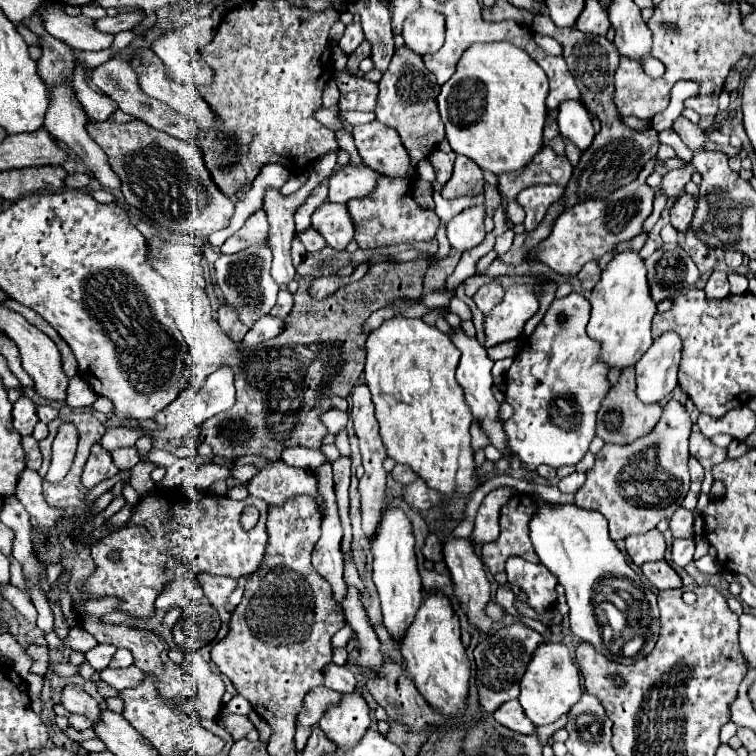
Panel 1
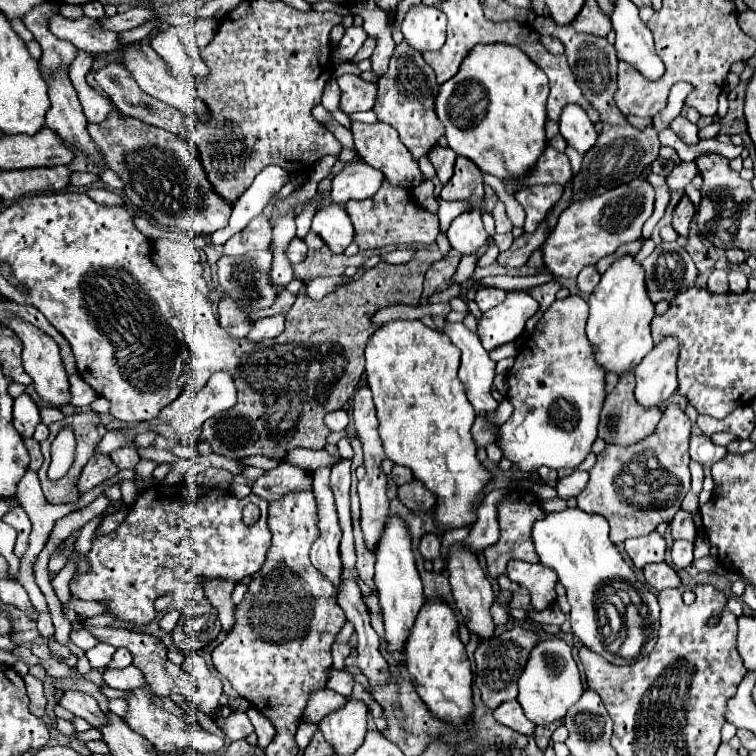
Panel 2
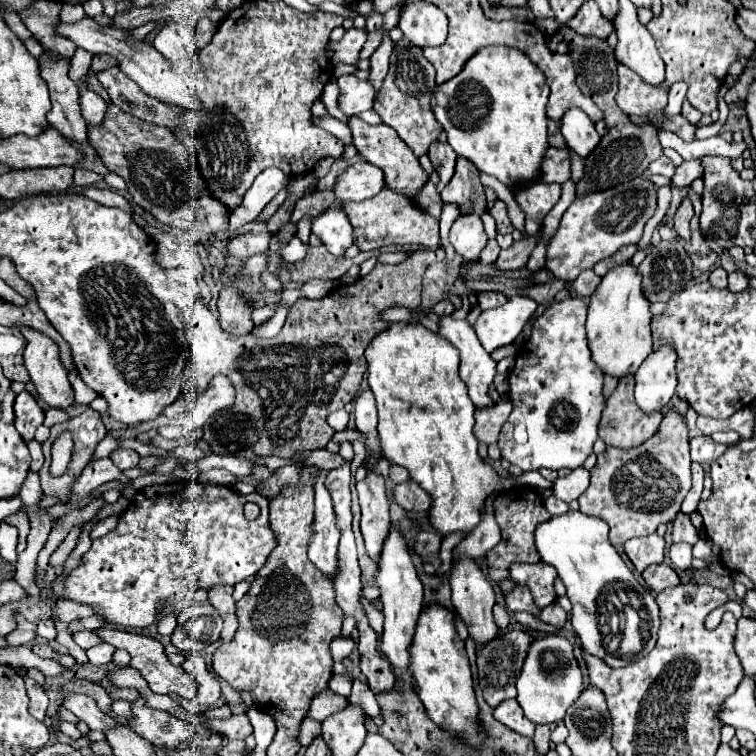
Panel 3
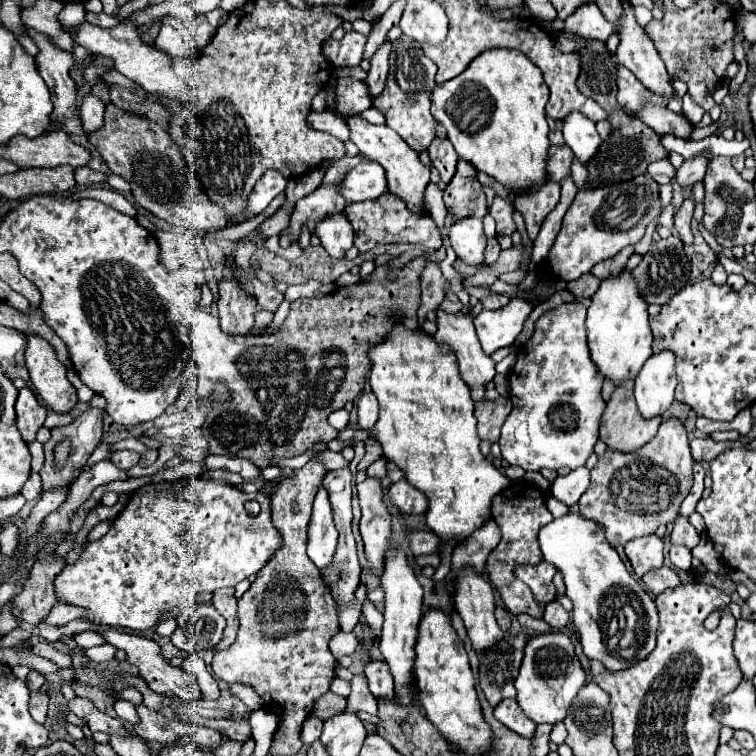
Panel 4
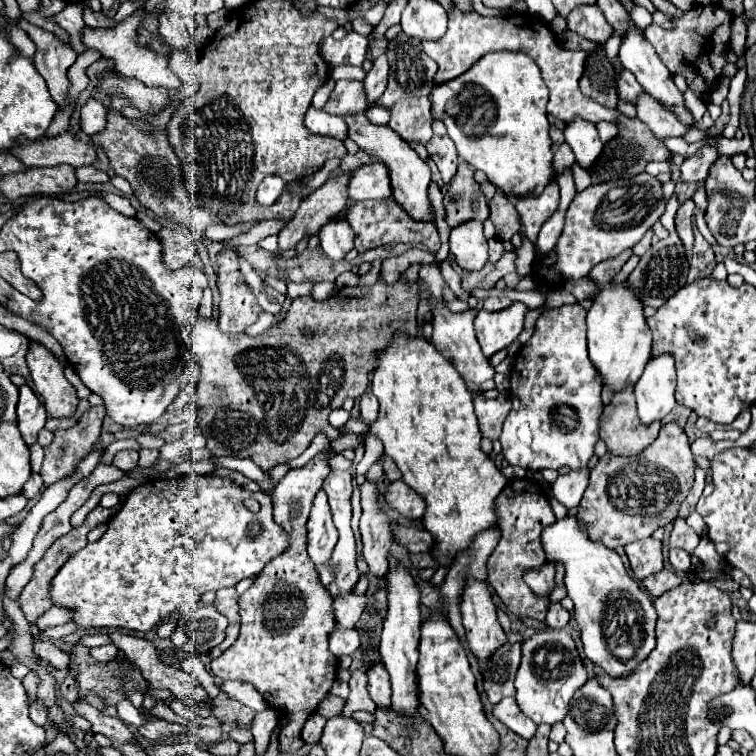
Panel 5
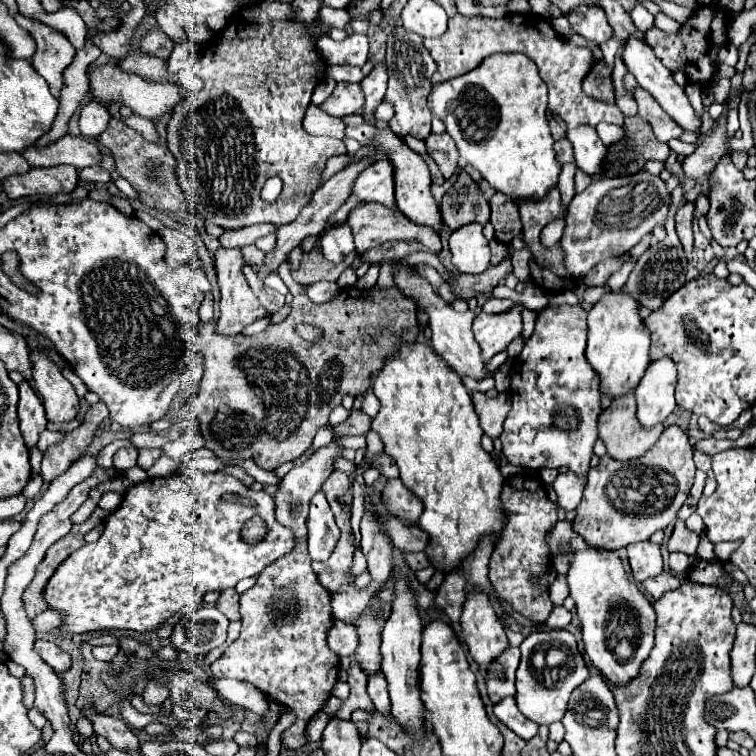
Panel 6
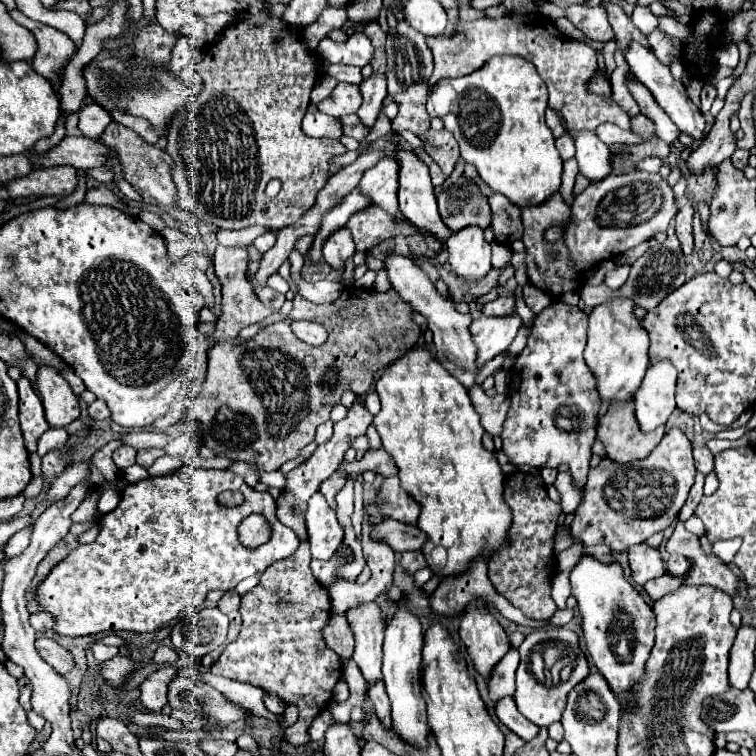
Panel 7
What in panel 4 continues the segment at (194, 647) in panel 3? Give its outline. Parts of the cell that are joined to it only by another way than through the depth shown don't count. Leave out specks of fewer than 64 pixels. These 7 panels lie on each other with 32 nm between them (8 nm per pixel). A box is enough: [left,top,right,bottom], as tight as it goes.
[170,604,226,654]

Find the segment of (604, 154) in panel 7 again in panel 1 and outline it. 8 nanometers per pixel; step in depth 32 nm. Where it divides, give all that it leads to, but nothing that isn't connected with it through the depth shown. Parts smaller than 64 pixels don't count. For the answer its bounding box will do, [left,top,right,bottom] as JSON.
[556,100,596,150]

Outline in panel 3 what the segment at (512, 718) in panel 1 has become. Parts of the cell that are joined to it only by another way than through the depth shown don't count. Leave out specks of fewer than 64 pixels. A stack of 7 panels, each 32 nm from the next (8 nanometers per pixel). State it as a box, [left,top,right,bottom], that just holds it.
[494,700,536,736]

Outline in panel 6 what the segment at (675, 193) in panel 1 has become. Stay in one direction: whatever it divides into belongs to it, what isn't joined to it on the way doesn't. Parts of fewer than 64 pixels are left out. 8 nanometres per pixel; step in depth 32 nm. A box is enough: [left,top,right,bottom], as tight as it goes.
[682,124,726,180]

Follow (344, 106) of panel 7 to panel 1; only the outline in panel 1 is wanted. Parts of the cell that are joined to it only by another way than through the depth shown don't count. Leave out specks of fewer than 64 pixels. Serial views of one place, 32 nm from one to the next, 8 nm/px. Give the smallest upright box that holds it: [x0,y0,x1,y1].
[336,72,378,112]

